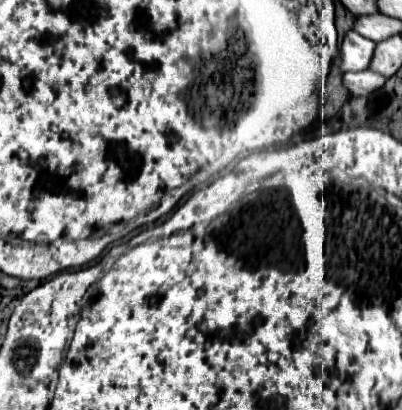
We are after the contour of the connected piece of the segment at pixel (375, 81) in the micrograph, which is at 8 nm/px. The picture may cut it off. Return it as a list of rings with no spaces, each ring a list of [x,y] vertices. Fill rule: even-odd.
[[[362,70],[362,72],[346,72],[344,74],[344,86],[350,90],[352,96],[362,96],[370,94],[386,84],[386,78],[382,74],[376,74],[372,70]]]

